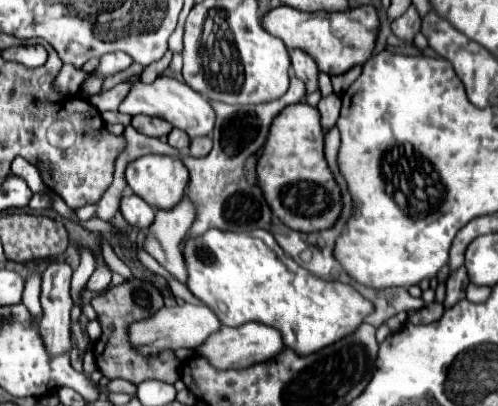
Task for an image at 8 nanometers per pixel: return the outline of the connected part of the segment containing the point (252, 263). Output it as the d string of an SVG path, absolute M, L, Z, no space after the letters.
M207 230L201 236L187 238L181 252L187 266L187 288L213 308L225 326L245 322L273 326L283 334L283 342L301 356L351 334L373 312L373 304L349 284L323 280L297 266L267 230Z

